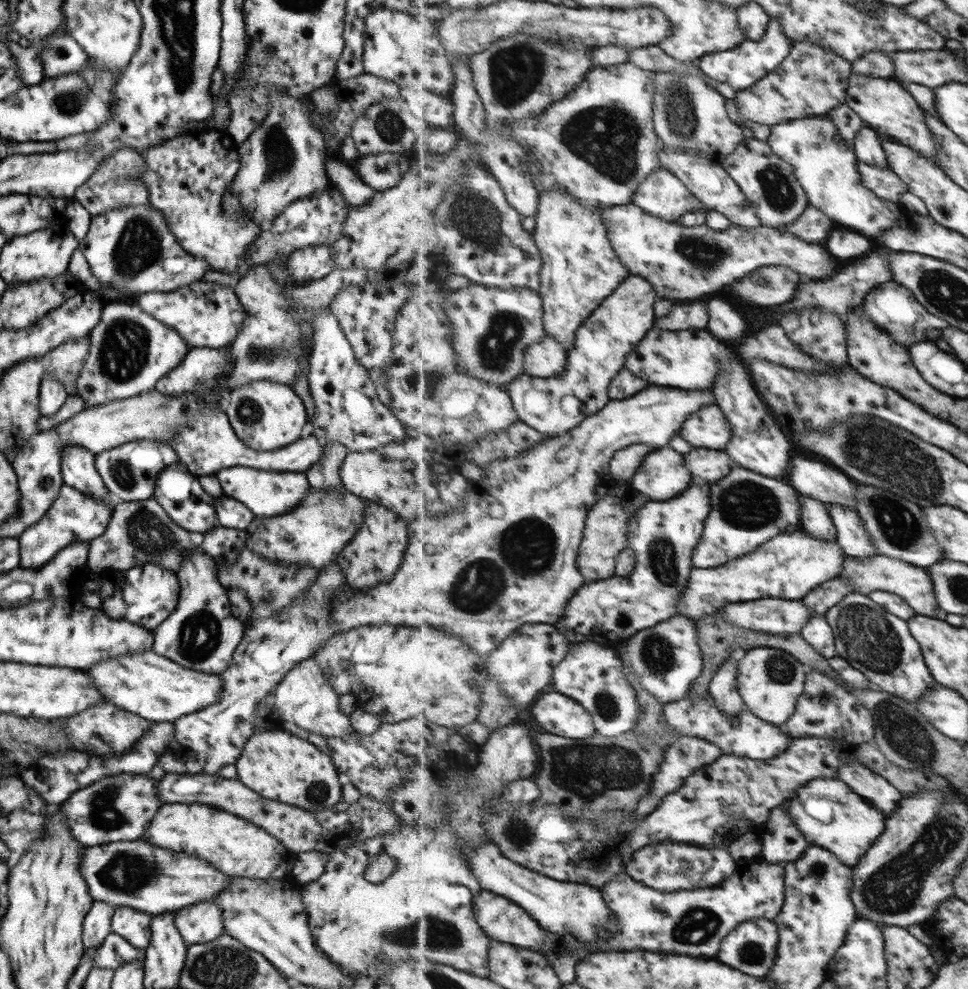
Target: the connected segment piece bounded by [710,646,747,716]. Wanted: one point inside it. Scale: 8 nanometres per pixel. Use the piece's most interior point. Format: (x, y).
(724, 688)

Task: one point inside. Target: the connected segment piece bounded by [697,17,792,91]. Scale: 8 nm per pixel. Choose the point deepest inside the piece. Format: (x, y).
(742, 67)

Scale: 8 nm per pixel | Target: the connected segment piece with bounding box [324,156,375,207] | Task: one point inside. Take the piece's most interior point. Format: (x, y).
(355, 192)

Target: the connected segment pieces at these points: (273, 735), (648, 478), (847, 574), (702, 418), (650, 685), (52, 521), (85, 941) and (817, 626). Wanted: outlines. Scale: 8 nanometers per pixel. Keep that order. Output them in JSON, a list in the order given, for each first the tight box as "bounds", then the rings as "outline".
[{"bounds":[233,732,342,811],"outline":[[[253,732],[242,750],[233,764],[237,780],[259,796],[309,811],[331,808],[341,800],[342,780],[330,756],[299,733]]]},{"bounds":[631,446,693,501],"outline":[[[670,446],[651,451],[631,480],[650,501],[669,501],[688,491],[693,474],[681,452]]]},{"bounds":[840,554,948,620],"outline":[[[880,554],[873,556],[873,558],[865,558],[865,560],[855,560],[847,555],[845,570],[841,572],[840,576],[846,578],[857,593],[869,595],[876,590],[892,592],[904,598],[914,608],[917,615],[948,620],[948,612],[941,608],[940,601],[937,600],[932,574],[928,569],[921,568],[919,565],[905,563],[905,561],[897,560],[894,557]]]},{"bounds":[677,405,733,451],"outline":[[[709,405],[691,415],[677,435],[681,435],[695,449],[723,451],[733,438],[732,424],[719,405]]]},{"bounds":[625,615,704,704],"outline":[[[675,615],[628,638],[625,655],[640,683],[664,704],[684,699],[704,671],[704,653],[697,640],[696,621]]]},{"bounds":[18,485,112,570],"outline":[[[63,485],[45,515],[37,523],[25,528],[25,532],[19,536],[18,567],[30,570],[44,567],[57,552],[69,544],[94,540],[105,531],[111,514],[112,510],[101,500],[93,500],[93,497],[77,492],[75,487]]]},{"bounds":[82,900,114,954],"outline":[[[93,900],[82,920],[82,949],[84,954],[94,954],[103,939],[111,933],[110,920],[114,907],[98,900]]]},{"bounds":[800,615,838,658],"outline":[[[826,615],[813,616],[800,633],[806,642],[815,647],[823,657],[833,658],[838,656],[834,629],[826,619]]]}]

